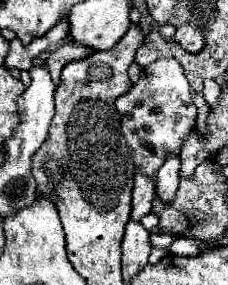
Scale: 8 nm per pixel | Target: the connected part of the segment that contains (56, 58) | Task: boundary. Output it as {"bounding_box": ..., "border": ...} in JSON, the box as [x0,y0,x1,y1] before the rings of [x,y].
{"bounding_box":[45,41,93,85],"border":[[[67,41],[67,43],[61,45],[59,49],[55,49],[55,51],[47,57],[47,61],[45,61],[45,67],[49,69],[49,75],[51,75],[53,83],[57,85],[59,73],[61,73],[61,69],[63,69],[67,63],[77,61],[77,59],[83,59],[83,57],[87,57],[87,55],[91,55],[91,53],[93,53],[93,51],[91,51],[89,47],[77,45],[77,43],[73,43],[73,41]]]}

